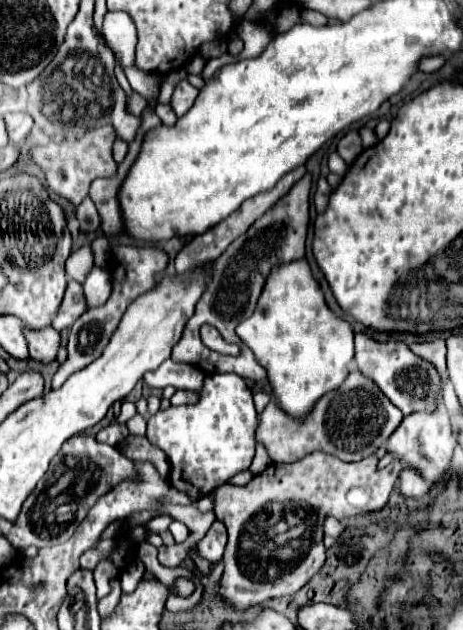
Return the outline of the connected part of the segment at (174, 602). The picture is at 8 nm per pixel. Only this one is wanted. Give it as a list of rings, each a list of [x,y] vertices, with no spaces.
[[[194,579],[196,589],[192,597],[188,599],[178,599],[178,597],[172,597],[168,603],[166,603],[166,609],[172,611],[172,613],[180,613],[180,611],[188,611],[192,607],[196,607],[200,601],[202,601],[203,587],[197,579]]]

